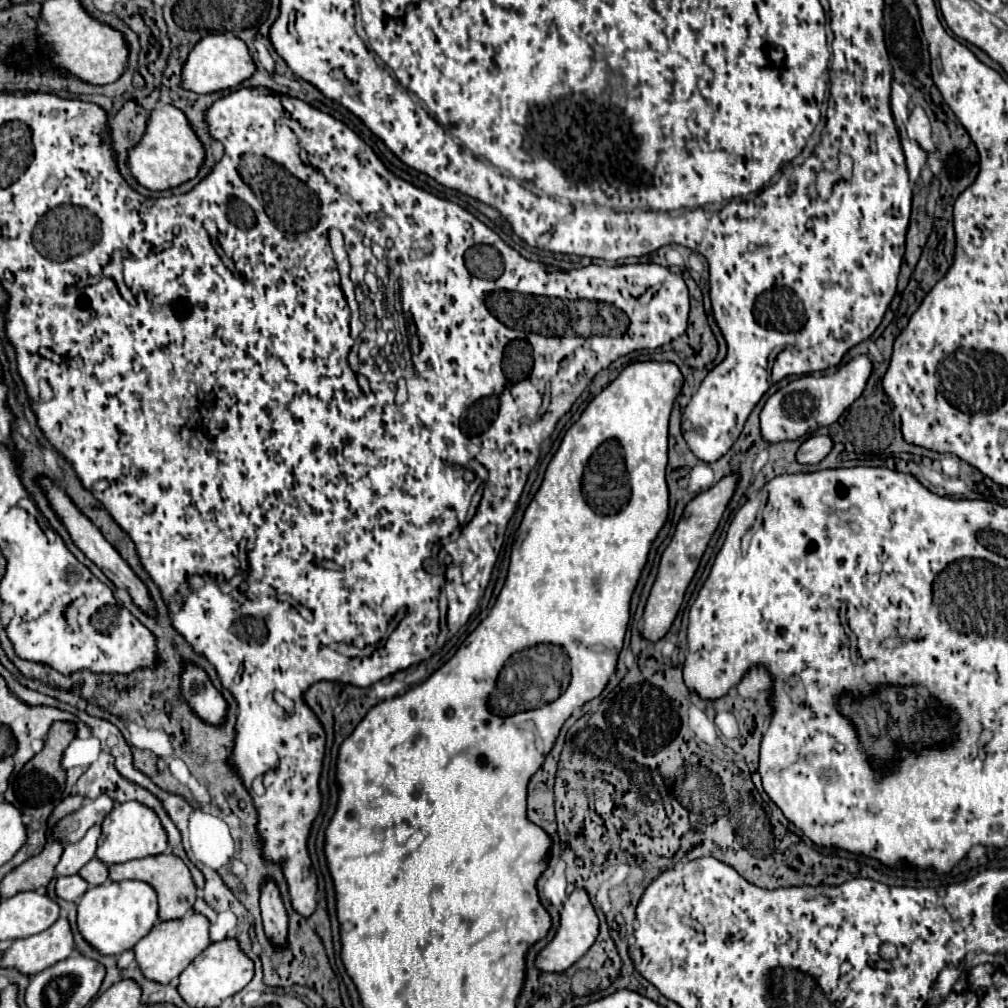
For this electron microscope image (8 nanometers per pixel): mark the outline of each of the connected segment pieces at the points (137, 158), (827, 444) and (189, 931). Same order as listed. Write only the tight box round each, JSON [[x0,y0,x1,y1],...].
[[127,102,203,190],[795,436,833,464],[135,910,209,984]]

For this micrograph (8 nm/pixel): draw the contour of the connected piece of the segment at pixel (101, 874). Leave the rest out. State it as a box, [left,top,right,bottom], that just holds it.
[79,858,109,886]

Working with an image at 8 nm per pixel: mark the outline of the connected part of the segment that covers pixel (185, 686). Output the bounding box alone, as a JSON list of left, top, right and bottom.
[181,666,227,724]

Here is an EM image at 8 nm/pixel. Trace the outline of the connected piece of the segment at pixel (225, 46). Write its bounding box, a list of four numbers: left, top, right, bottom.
[181,34,255,94]

